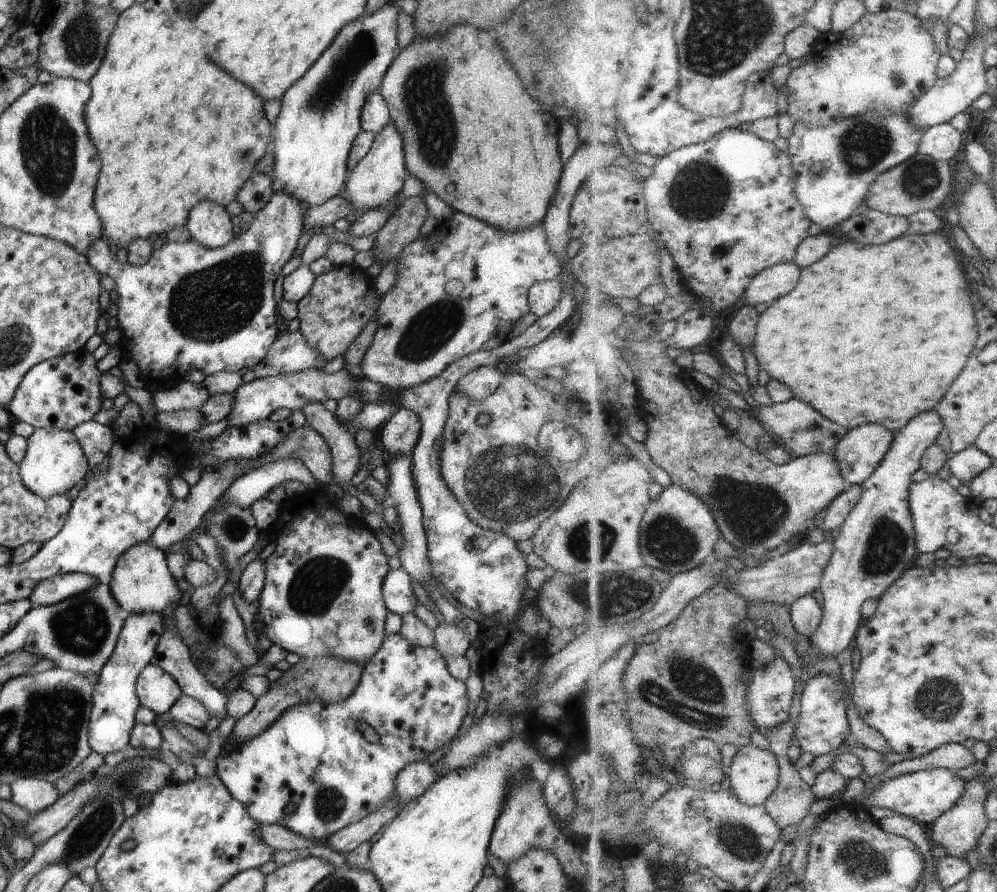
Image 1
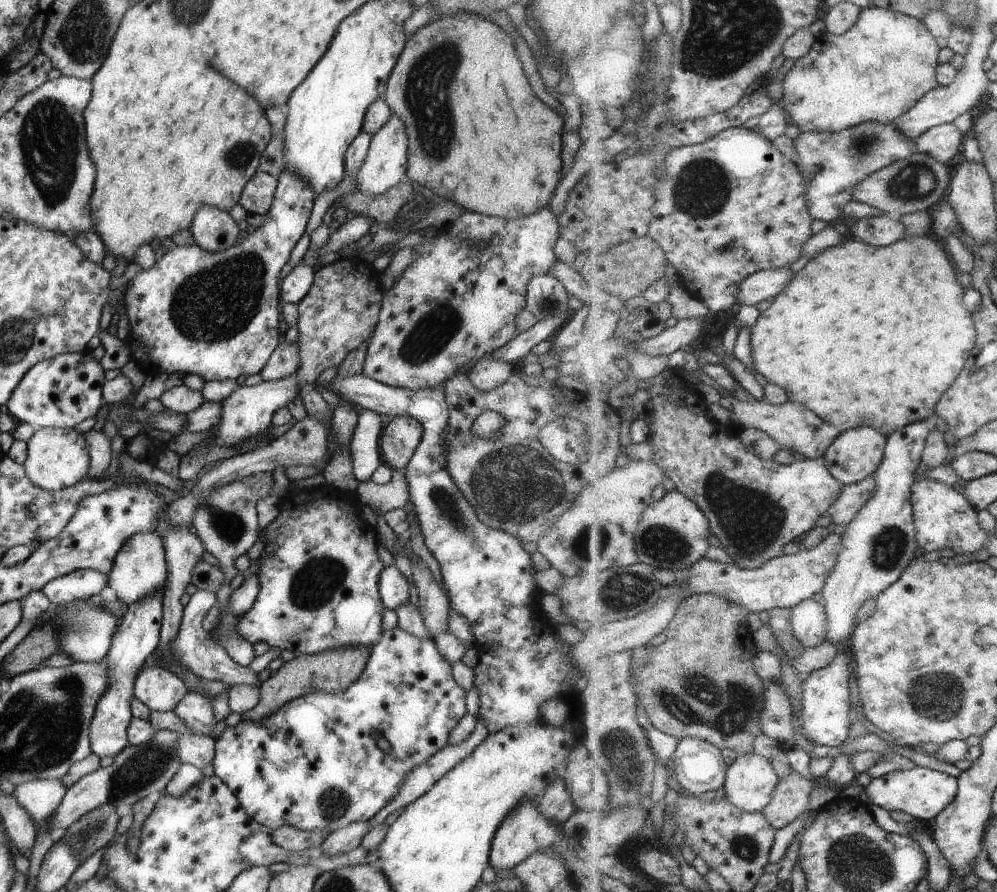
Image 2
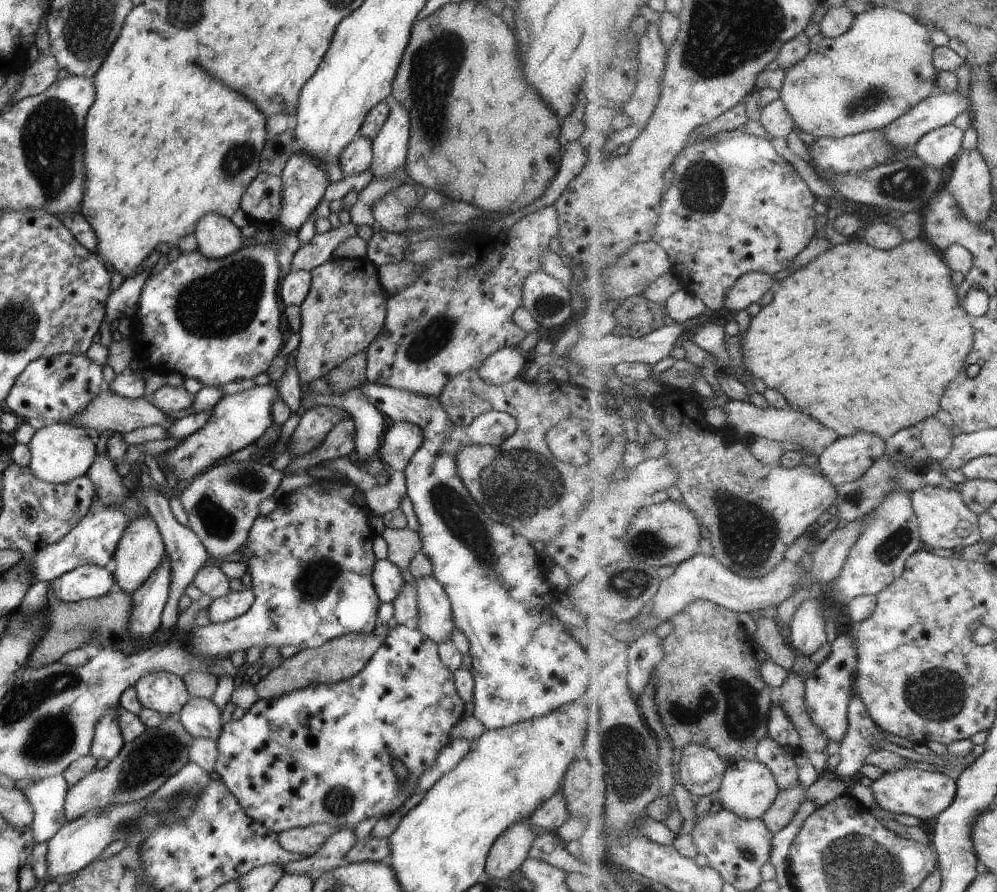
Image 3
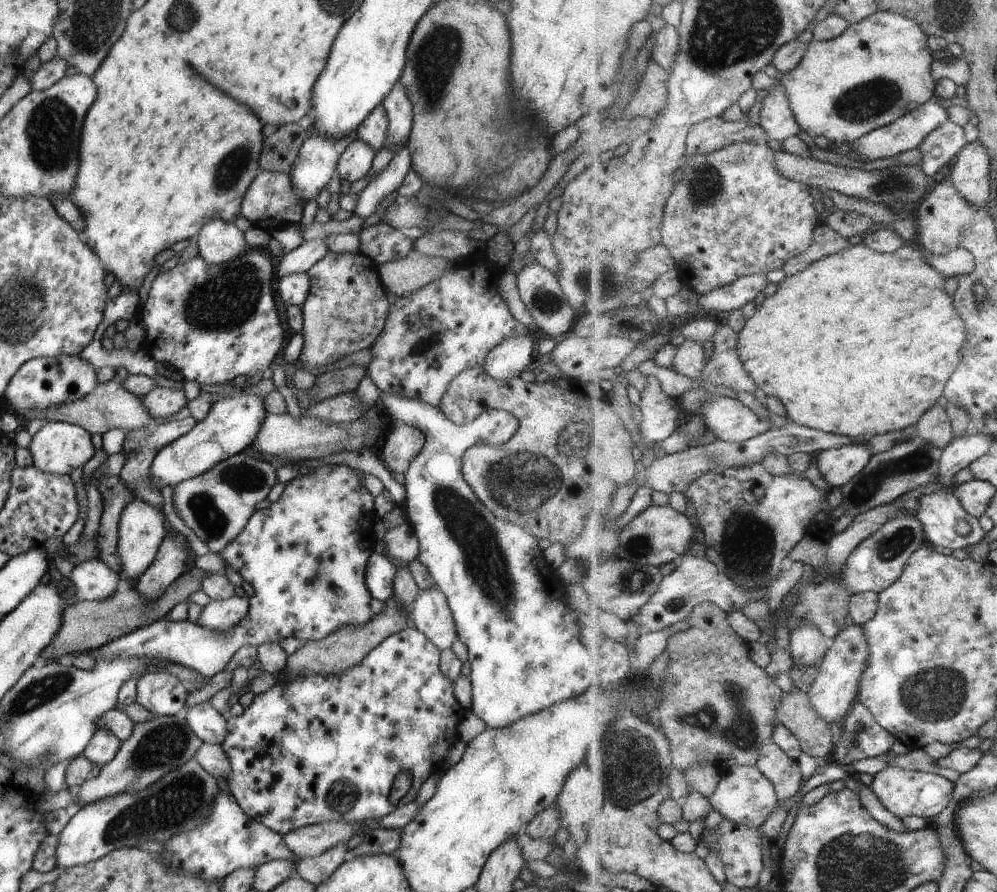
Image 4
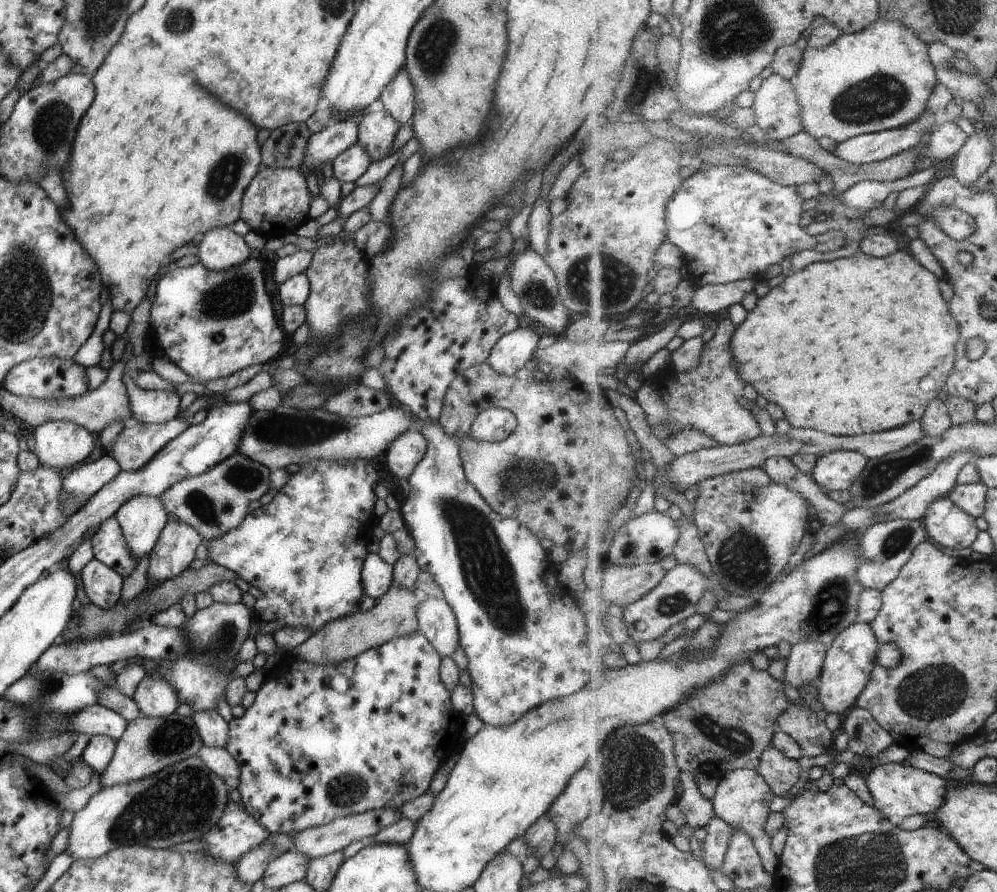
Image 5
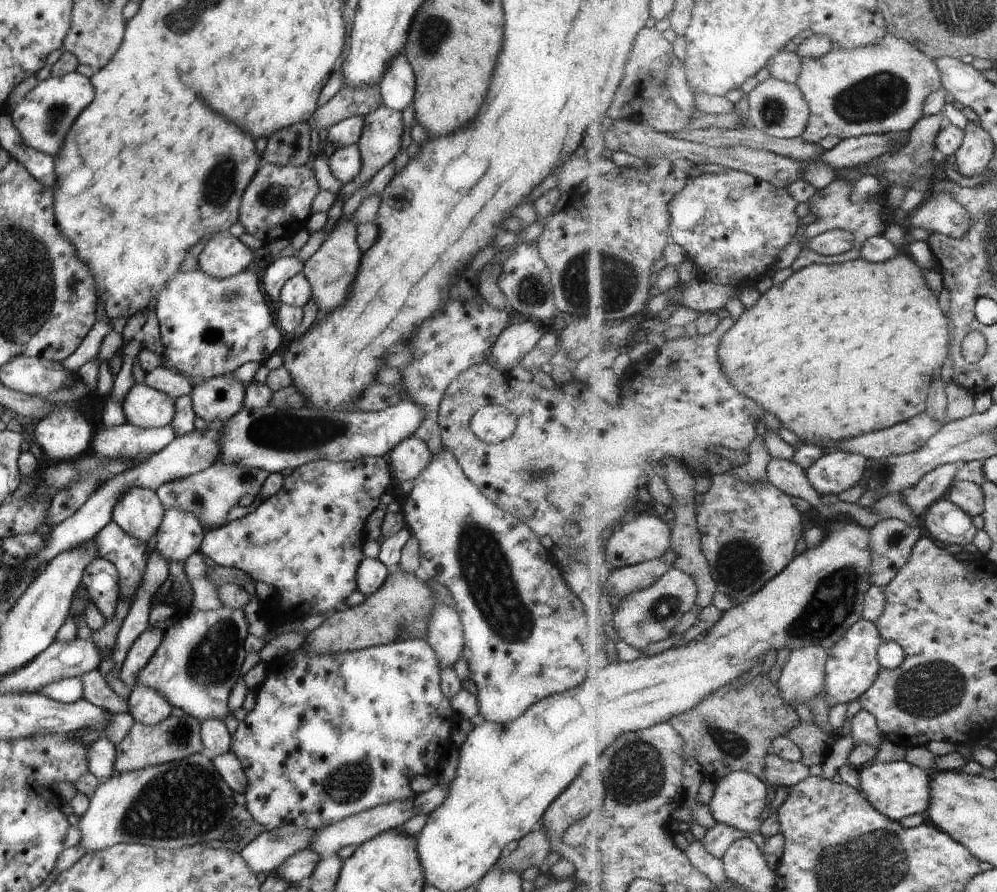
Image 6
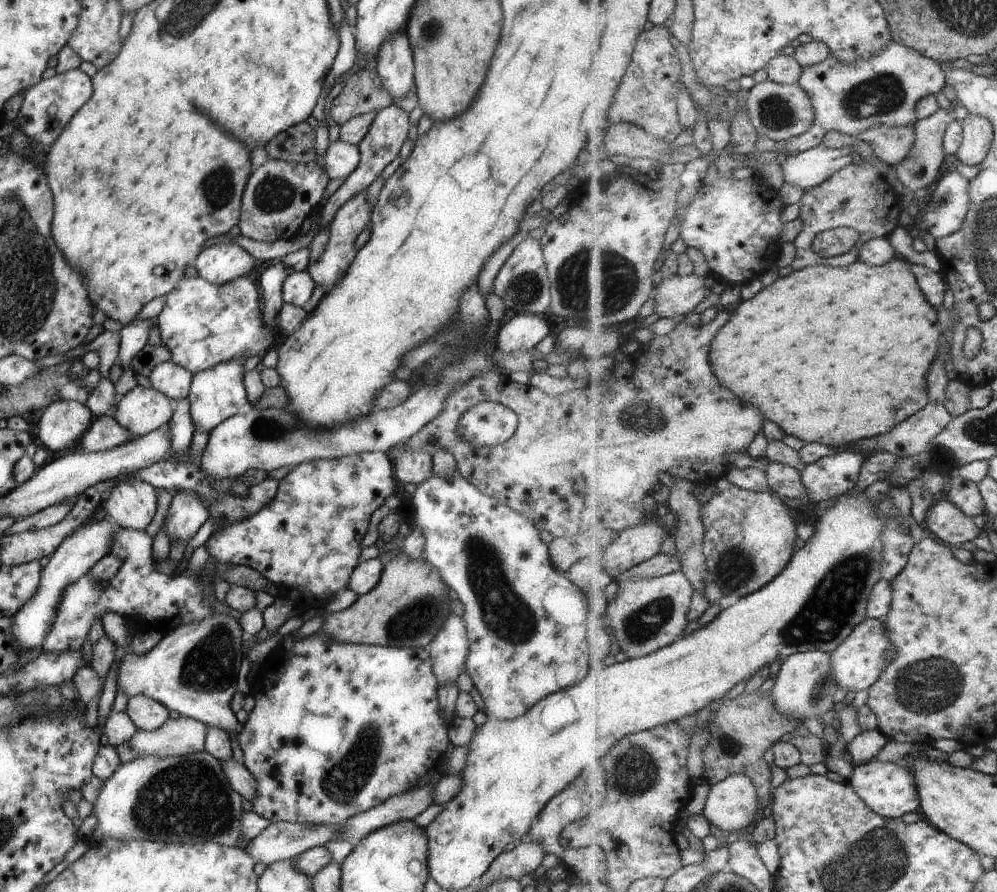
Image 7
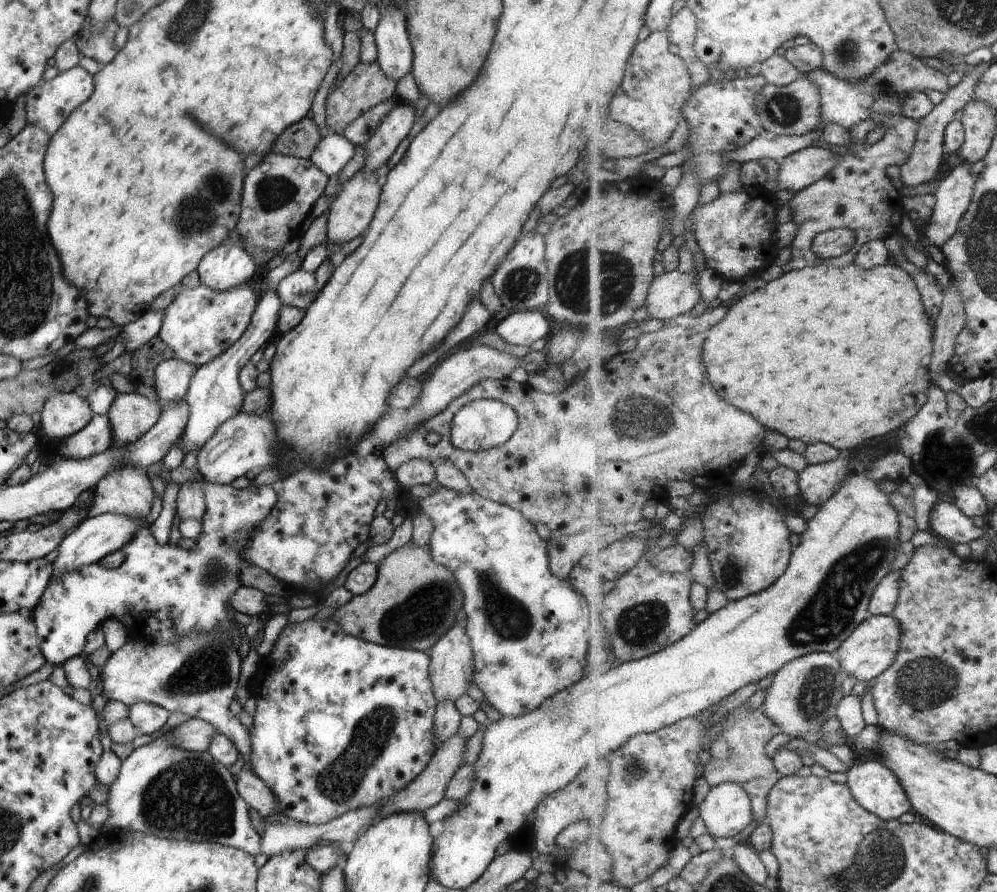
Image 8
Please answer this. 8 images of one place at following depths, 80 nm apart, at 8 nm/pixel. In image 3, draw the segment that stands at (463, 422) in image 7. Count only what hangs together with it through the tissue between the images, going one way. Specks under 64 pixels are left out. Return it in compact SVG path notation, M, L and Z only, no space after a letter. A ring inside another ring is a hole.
M364 380L360 384L364 390L364 395L375 405L375 408L385 416L389 416L391 420L403 421L406 423L414 424L422 430L423 442L421 446L413 453L409 459L407 466L402 470L404 472L406 495L410 498L413 512L418 522L416 533L420 538L420 558L419 563L423 563L427 567L428 573L443 587L445 594L447 594L450 609L452 612L452 621L454 627L463 632L468 638L469 648L468 653L471 656L471 667L468 670L472 674L472 696L473 703L472 715L481 722L481 724L488 731L489 729L498 729L509 726L517 721L527 720L533 717L541 716L551 708L557 708L565 702L575 701L584 698L584 692L587 688L588 673L592 673L595 668L593 659L588 659L585 651L584 643L580 635L579 624L571 620L569 626L563 625L557 617L548 609L550 602L557 596L557 591L549 587L545 580L546 568L543 565L541 558L538 556L539 552L531 548L530 542L524 539L520 534L517 534L510 526L493 522L488 514L481 510L481 507L471 498L470 492L465 488L462 480L459 478L456 458L456 452L466 445L500 445L515 429L516 420L505 411L487 411L478 414L467 427L462 430L456 430L449 417L446 415L445 410L441 406L438 397L426 397L423 395L416 395L407 391L400 391L391 387L383 385L376 385Z

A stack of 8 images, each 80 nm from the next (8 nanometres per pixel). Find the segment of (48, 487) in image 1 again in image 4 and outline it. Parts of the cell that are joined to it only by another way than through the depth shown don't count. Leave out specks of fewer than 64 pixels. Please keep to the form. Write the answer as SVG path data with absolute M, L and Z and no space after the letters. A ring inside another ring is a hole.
M46 422L30 438L28 446L32 456L32 466L46 473L69 475L75 468L82 467L94 454L97 442L80 426L62 422Z

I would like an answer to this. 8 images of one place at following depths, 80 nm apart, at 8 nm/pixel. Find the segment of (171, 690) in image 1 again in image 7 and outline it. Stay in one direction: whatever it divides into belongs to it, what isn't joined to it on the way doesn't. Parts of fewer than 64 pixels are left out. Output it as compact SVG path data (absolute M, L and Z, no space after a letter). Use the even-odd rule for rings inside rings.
M133 695L126 702L124 713L131 719L137 729L155 730L168 719L168 708L143 695Z

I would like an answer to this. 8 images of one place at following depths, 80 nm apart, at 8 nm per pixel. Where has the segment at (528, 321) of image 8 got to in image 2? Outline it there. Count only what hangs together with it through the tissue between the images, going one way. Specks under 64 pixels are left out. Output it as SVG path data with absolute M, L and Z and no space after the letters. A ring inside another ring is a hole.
M483 357L468 368L466 375L475 388L488 391L500 385L512 370L513 366L510 362Z

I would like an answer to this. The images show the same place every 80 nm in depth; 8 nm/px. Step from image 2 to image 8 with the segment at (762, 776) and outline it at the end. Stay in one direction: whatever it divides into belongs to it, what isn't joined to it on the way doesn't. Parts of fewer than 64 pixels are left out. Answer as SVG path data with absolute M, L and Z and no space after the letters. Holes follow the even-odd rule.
M737 783L712 787L699 809L709 833L723 838L744 832L754 820L751 797L747 789Z

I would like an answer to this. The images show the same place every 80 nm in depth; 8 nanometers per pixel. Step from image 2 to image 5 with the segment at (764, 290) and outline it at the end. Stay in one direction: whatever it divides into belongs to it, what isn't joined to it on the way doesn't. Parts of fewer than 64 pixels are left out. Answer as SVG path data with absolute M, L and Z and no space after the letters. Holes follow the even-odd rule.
M747 279L724 285L701 285L694 291L691 305L699 315L707 318L709 314L719 314L739 304L745 294L753 292L757 279Z

